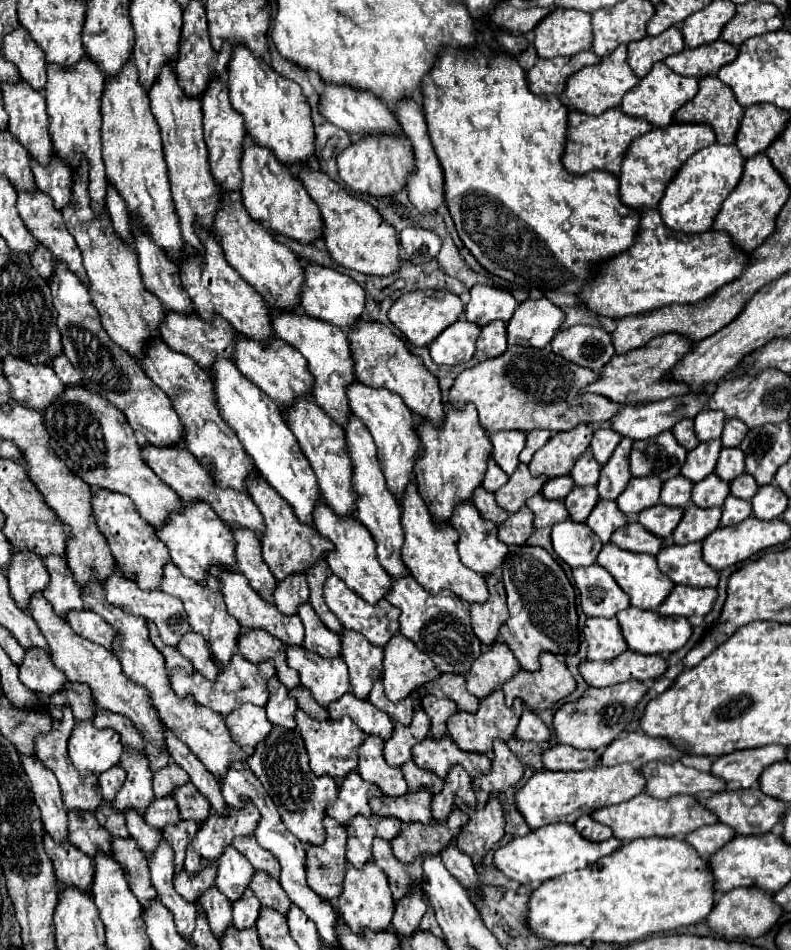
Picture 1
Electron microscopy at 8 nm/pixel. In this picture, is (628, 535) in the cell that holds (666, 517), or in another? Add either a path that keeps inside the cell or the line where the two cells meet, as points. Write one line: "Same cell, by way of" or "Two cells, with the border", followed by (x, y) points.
Two cells, with the border (636, 519), (639, 521), (639, 524), (641, 524), (641, 526), (645, 528), (645, 530), (651, 532), (652, 535), (658, 536), (665, 542)

